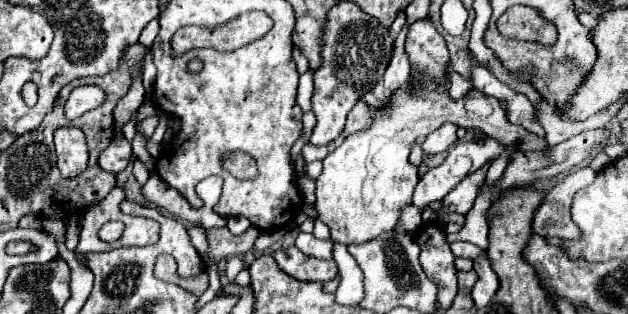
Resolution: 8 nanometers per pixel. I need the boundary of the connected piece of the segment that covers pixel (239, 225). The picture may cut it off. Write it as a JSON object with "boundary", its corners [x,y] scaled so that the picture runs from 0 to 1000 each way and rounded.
{"boundary":[[[384,688],[365,694],[365,707],[361,707],[361,726],[365,726],[371,745],[387,745],[396,720],[400,720],[400,707],[396,707],[393,694],[384,694]]]}

